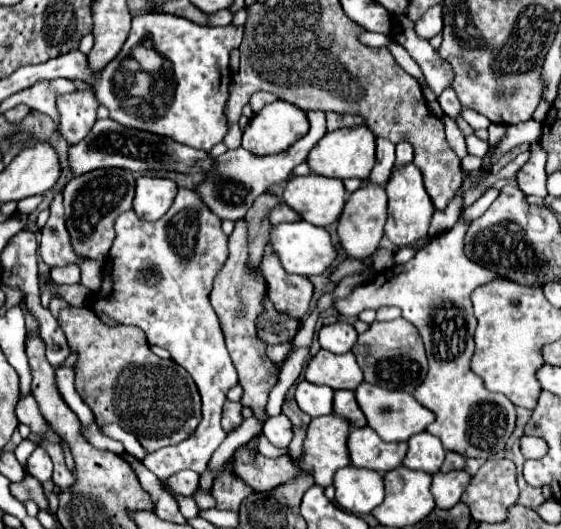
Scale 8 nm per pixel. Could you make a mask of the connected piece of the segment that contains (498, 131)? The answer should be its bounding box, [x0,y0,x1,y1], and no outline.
[483,125,506,167]

